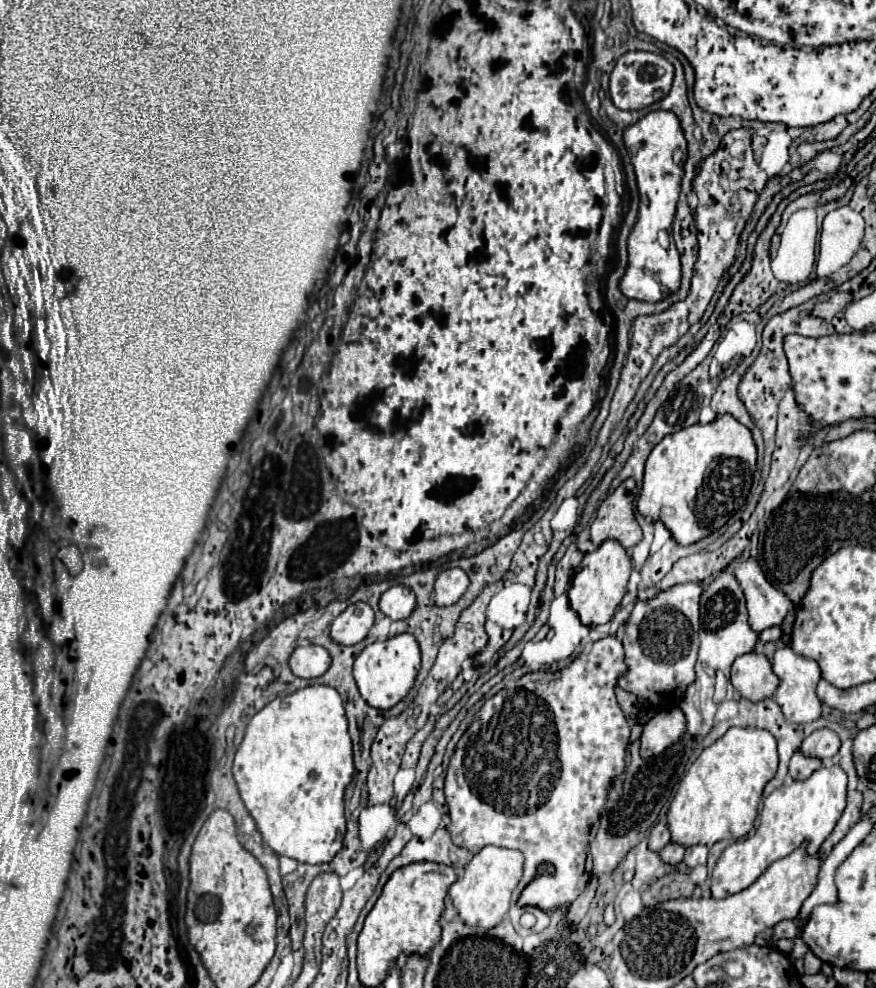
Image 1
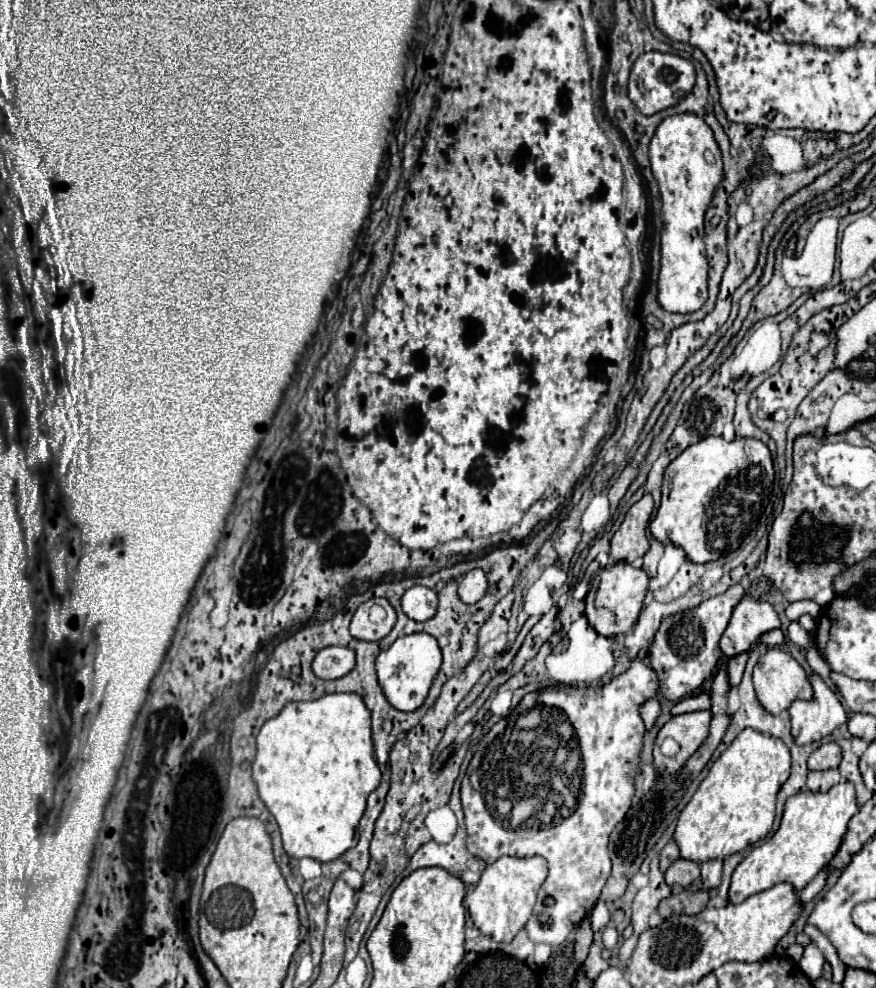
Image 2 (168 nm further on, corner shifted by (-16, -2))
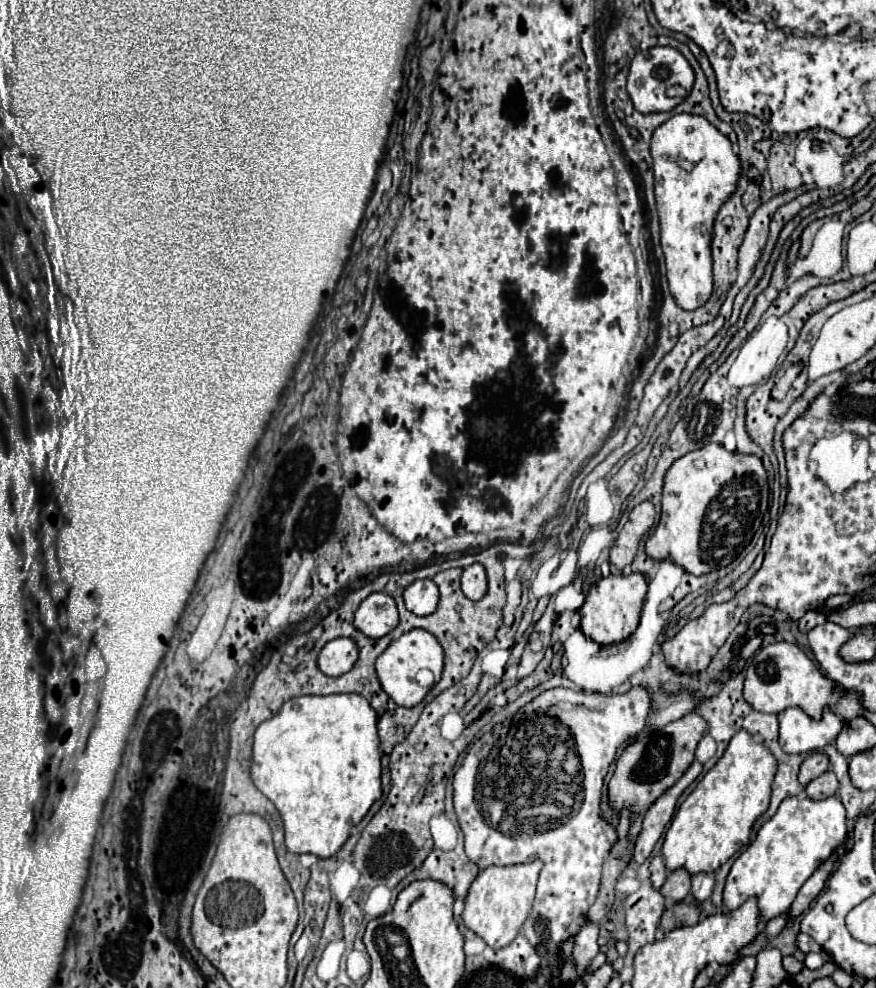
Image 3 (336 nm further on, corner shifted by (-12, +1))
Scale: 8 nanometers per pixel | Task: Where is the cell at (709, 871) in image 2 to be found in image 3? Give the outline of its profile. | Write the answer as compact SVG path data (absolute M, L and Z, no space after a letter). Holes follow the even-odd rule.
M700 873L696 877L692 877L692 897L698 903L704 903L706 899L710 899L714 889L714 875L712 873Z

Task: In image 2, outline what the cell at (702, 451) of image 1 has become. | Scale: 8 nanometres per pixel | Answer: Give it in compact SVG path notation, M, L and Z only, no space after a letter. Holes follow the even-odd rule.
M706 436L704 440L688 446L676 456L666 472L662 484L662 504L650 522L650 532L662 544L674 542L684 548L692 562L716 560L740 546L740 542L758 526L762 518L762 502L770 496L774 484L774 468L768 446L756 438L724 440L722 436Z

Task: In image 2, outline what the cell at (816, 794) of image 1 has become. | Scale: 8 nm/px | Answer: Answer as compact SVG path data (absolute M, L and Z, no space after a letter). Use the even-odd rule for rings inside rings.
M840 782L828 792L798 792L790 796L784 806L784 816L778 832L770 842L756 846L734 870L728 900L732 904L744 902L748 896L764 892L778 882L792 882L796 890L802 890L818 870L832 860L840 850L844 834L848 832L850 818L858 812L856 790L852 782Z

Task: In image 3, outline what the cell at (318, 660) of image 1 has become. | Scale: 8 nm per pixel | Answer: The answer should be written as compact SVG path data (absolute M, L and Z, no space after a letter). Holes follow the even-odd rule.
M338 637L324 645L324 649L320 651L320 657L318 657L318 667L328 677L338 677L354 667L358 653L360 651L358 651L358 645L354 639Z

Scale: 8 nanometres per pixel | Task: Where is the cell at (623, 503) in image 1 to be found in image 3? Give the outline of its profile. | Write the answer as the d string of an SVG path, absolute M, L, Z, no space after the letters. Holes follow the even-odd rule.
M644 501L634 507L628 523L622 527L618 539L614 541L614 545L610 549L610 563L616 569L622 571L626 565L630 565L634 561L640 539L652 529L654 517L656 517L656 513L654 513L654 505L650 501Z

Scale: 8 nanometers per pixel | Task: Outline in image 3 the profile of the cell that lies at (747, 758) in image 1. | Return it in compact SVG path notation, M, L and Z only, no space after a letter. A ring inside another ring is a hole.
M744 729L738 731L720 761L698 781L696 789L686 797L686 801L678 807L676 817L672 819L664 843L662 843L662 857L668 871L686 869L692 877L696 873L714 873L722 863L726 863L740 847L744 847L750 839L750 831L754 821L768 809L770 803L770 785L776 775L776 759L774 755L758 741L752 739L750 733Z

